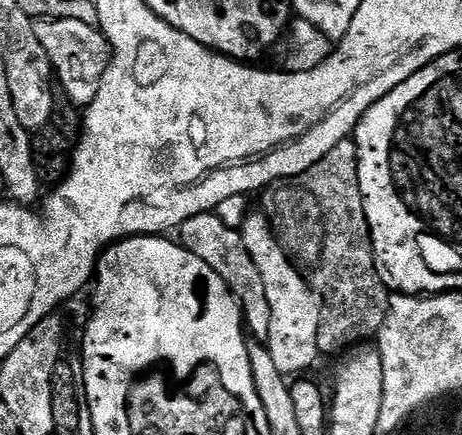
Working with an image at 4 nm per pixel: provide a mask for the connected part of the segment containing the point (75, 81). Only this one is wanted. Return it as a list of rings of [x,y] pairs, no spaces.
[[[34,20],[34,29],[48,54],[57,83],[58,80],[62,83],[72,103],[89,106],[100,90],[104,70],[110,65],[110,45],[106,37],[93,24],[71,20]]]

